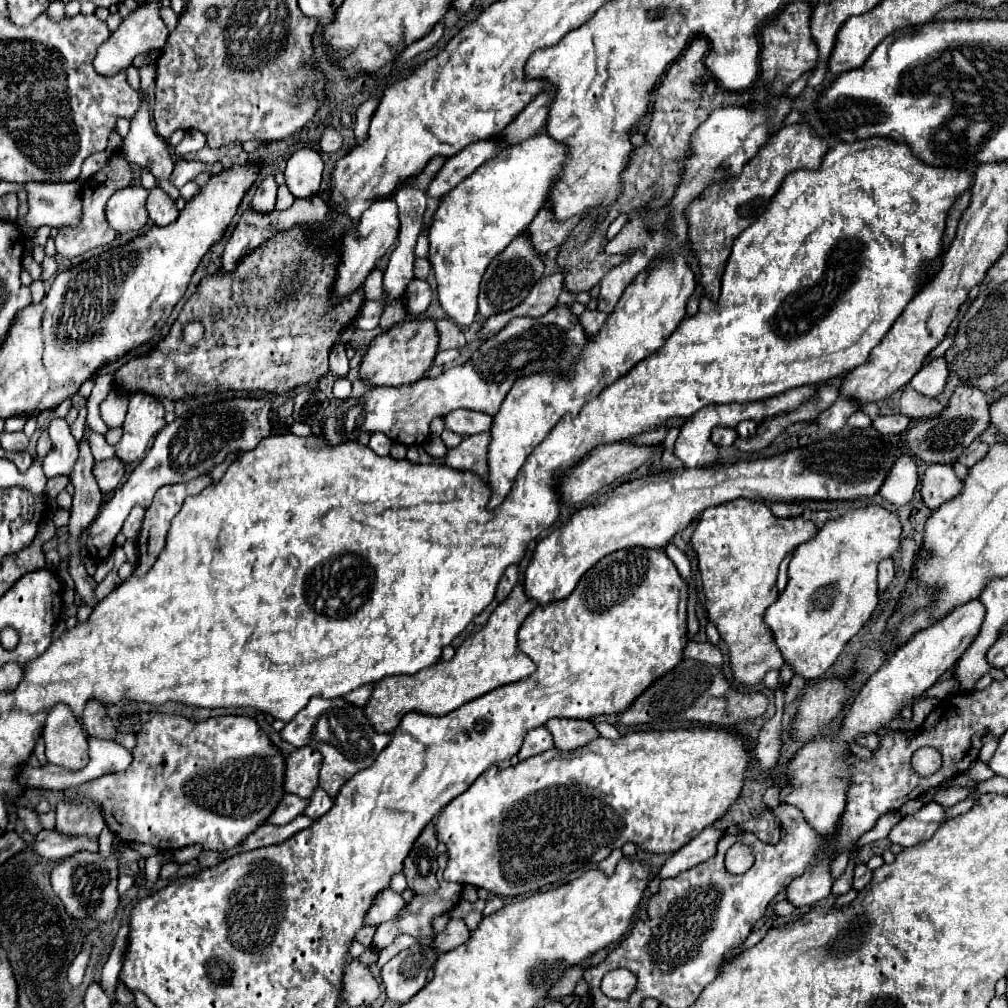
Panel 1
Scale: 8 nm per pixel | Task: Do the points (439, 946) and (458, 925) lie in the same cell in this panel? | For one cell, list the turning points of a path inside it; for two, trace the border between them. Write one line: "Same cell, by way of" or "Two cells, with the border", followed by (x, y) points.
Same cell, by way of (449, 940)

